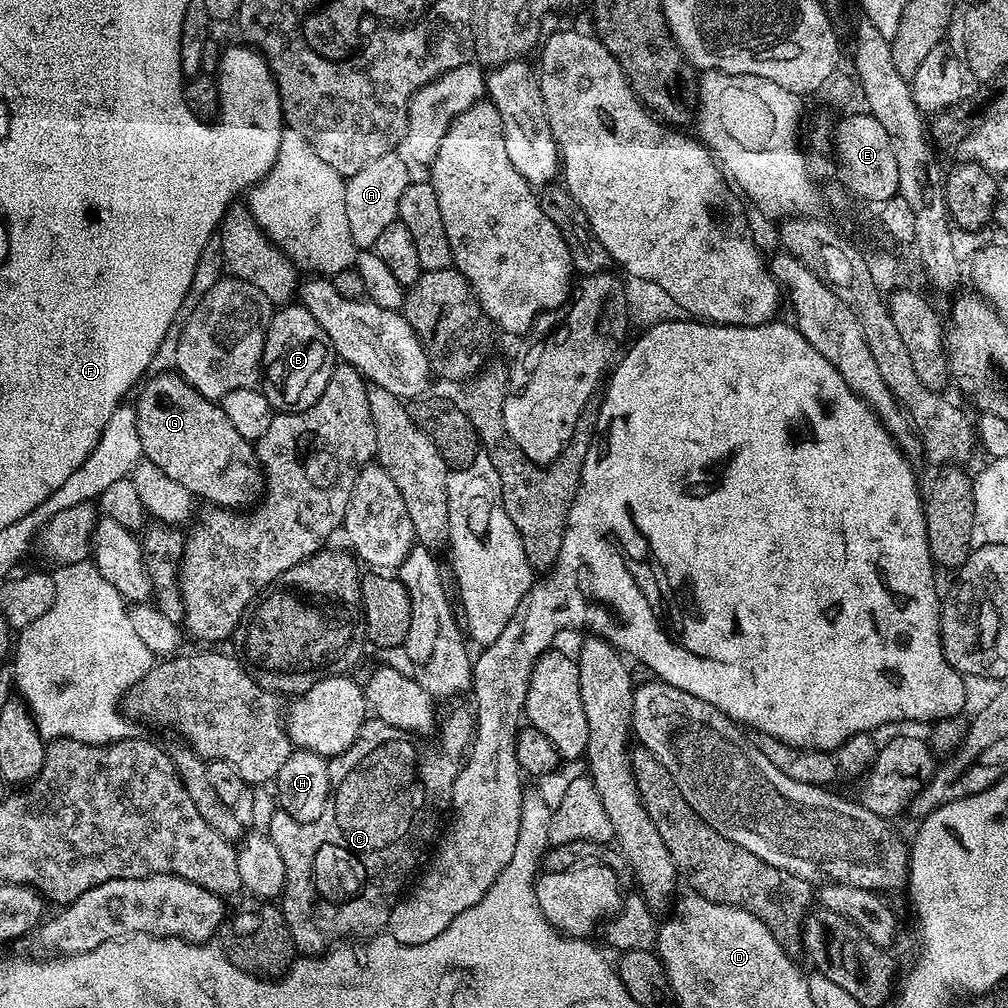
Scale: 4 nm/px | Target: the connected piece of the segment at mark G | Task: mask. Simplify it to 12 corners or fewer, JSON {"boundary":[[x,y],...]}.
{"boundary":[[175,370],[135,401],[143,459],[217,508],[266,491],[256,449]]}

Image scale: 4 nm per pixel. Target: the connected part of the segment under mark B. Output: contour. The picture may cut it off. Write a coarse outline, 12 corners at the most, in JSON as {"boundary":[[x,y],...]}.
{"boundary":[[273,311],[262,391],[277,413],[322,398],[337,363],[318,318]]}

